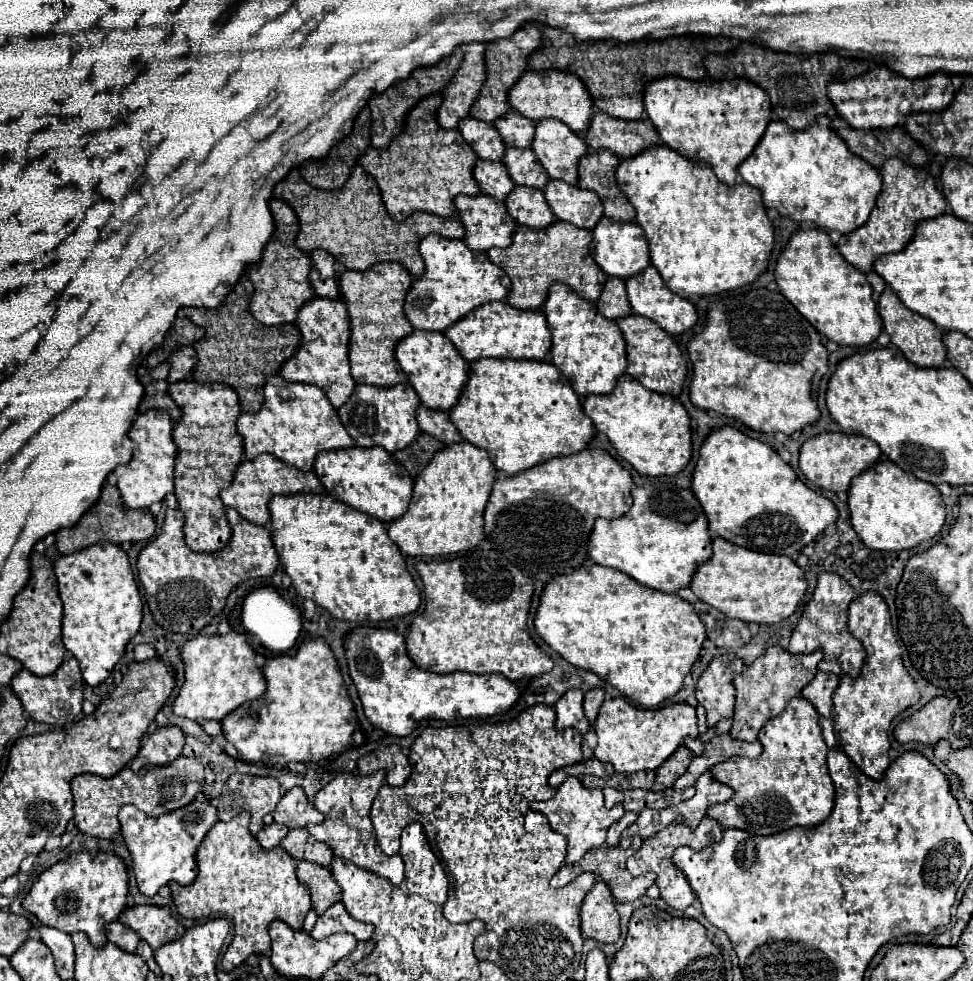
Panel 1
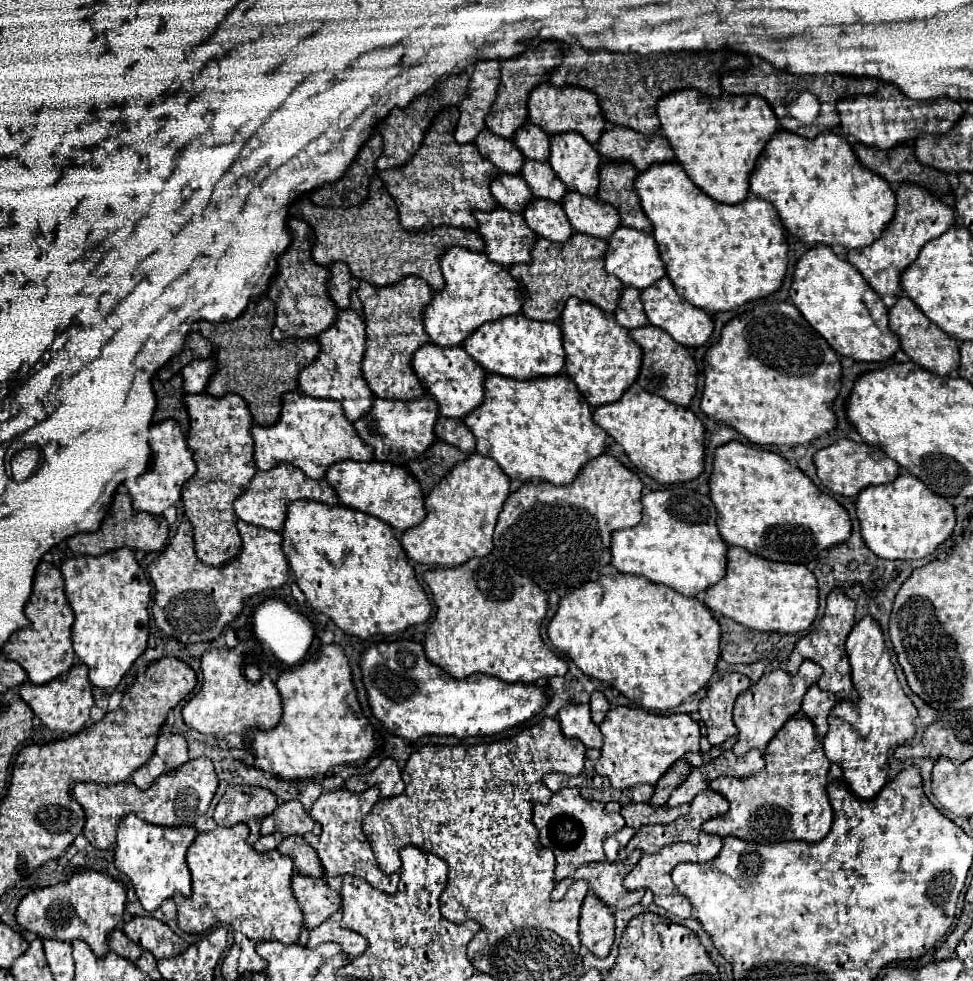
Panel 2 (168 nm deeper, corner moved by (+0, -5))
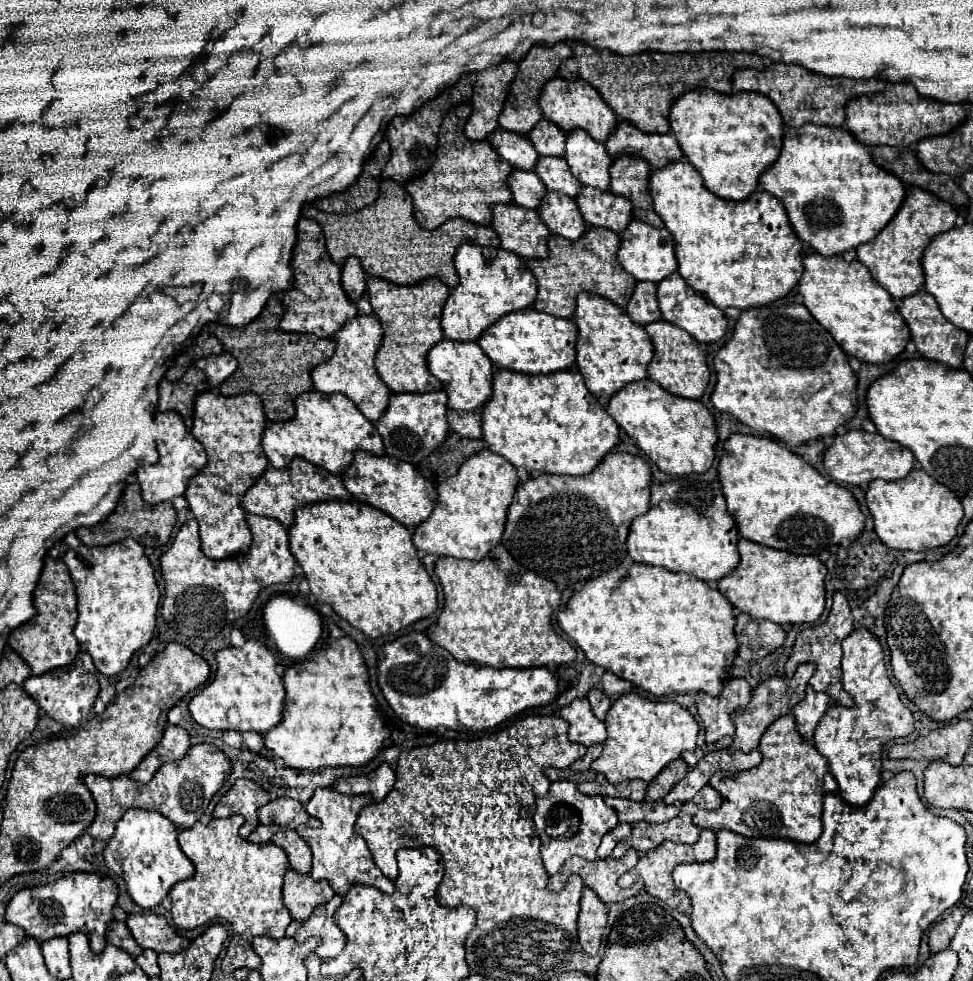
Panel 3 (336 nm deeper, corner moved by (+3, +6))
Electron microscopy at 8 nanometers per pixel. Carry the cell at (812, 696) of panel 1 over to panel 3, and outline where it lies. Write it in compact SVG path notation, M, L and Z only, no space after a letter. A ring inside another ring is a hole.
M808 685L804 701L800 701L794 707L792 713L794 713L794 719L796 719L796 729L808 743L812 743L814 729L818 727L820 719L824 717L828 703L830 703L830 697L826 693L818 693Z

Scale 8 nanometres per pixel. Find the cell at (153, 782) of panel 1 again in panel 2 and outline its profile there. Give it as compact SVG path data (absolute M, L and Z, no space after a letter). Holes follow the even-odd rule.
M195 758L173 772L161 774L147 790L139 790L131 780L117 784L87 784L77 782L73 788L75 800L85 810L83 836L95 848L111 848L117 838L117 826L127 814L137 814L141 820L157 826L193 826L207 812L217 790L217 776L209 758Z

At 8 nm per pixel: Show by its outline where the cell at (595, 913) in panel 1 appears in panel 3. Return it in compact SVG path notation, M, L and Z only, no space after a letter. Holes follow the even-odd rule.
M584 887L582 901L580 901L580 915L578 915L578 943L588 955L596 955L600 947L600 937L606 927L608 909L598 899L598 895Z

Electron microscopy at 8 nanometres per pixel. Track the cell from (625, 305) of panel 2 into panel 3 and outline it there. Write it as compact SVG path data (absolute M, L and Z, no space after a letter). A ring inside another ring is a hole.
M648 281L638 283L638 287L626 307L626 313L638 325L648 325L652 321L660 321L662 315L660 315L660 307L656 303L656 283L648 283Z

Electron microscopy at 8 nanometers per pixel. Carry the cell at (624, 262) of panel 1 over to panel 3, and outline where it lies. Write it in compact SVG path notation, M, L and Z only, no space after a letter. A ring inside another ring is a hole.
M634 219L620 237L622 237L622 245L618 251L618 261L624 267L624 271L634 275L638 281L658 283L660 279L666 279L668 275L678 271L678 263L674 255L674 241L668 229L656 229L640 219Z

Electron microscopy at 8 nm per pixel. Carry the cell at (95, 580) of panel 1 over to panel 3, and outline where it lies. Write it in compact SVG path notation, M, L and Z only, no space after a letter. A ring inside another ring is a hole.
M132 537L108 547L70 549L64 555L78 595L78 625L74 635L82 651L90 653L102 675L116 675L126 669L132 655L146 647L154 635L160 589L144 547Z

